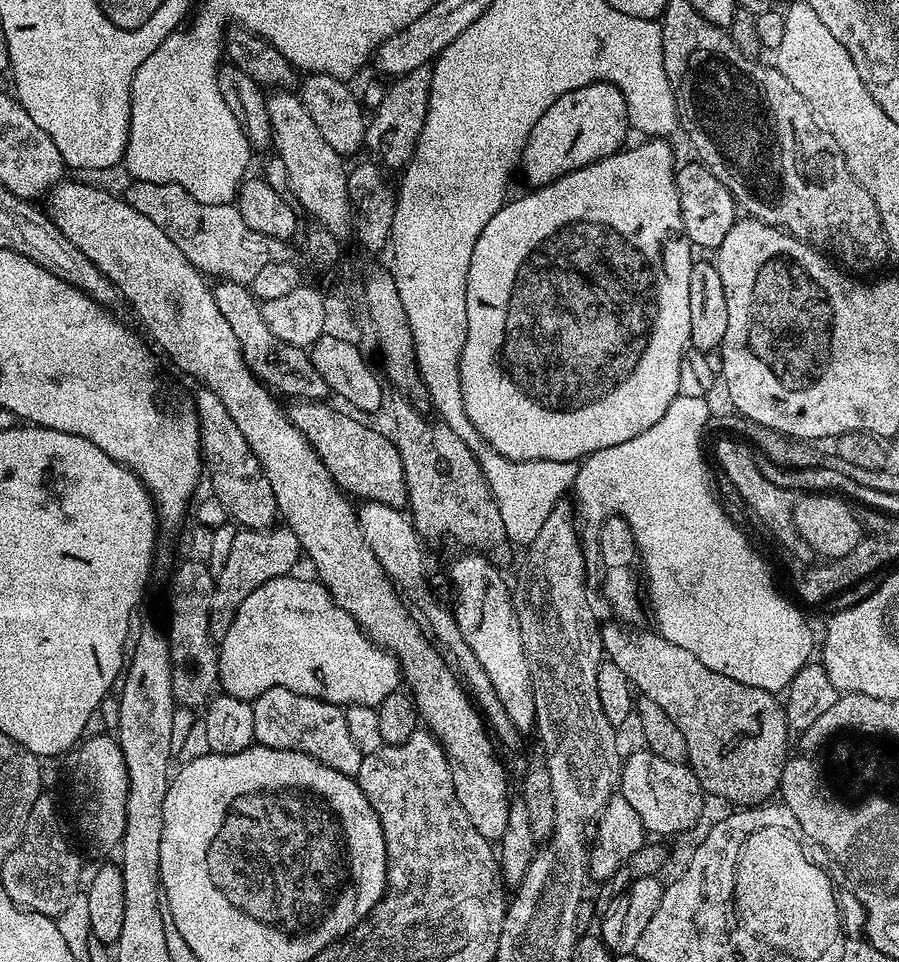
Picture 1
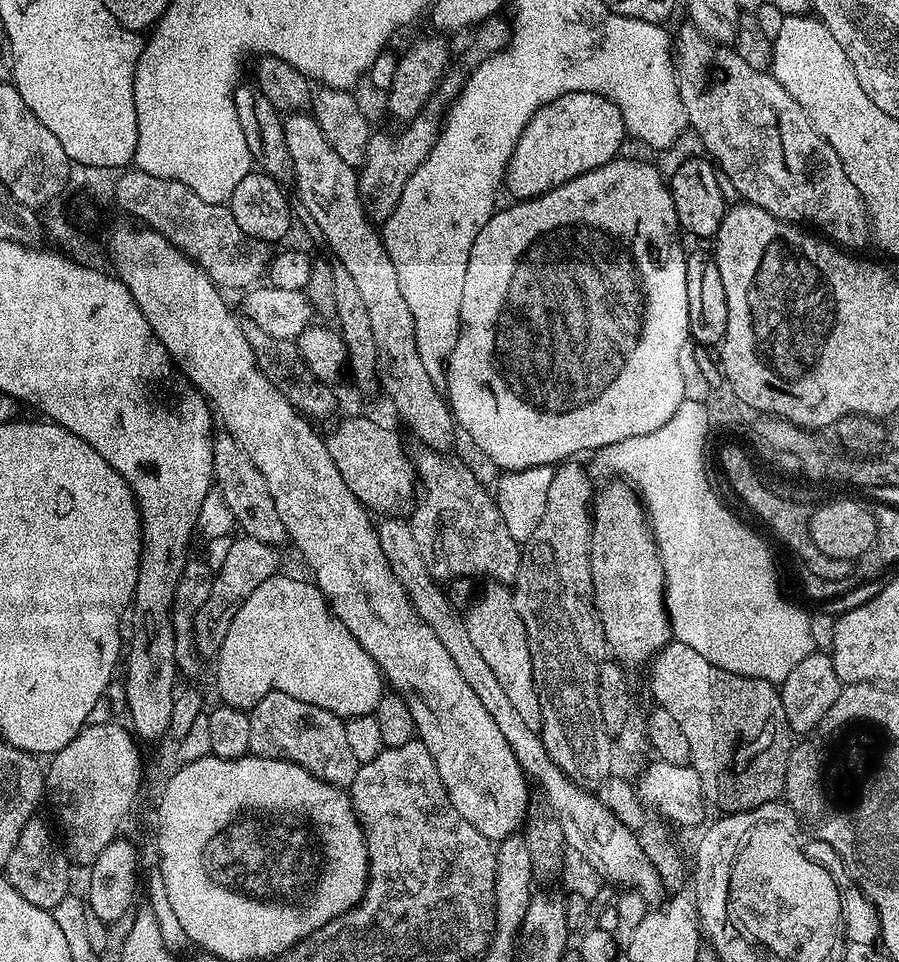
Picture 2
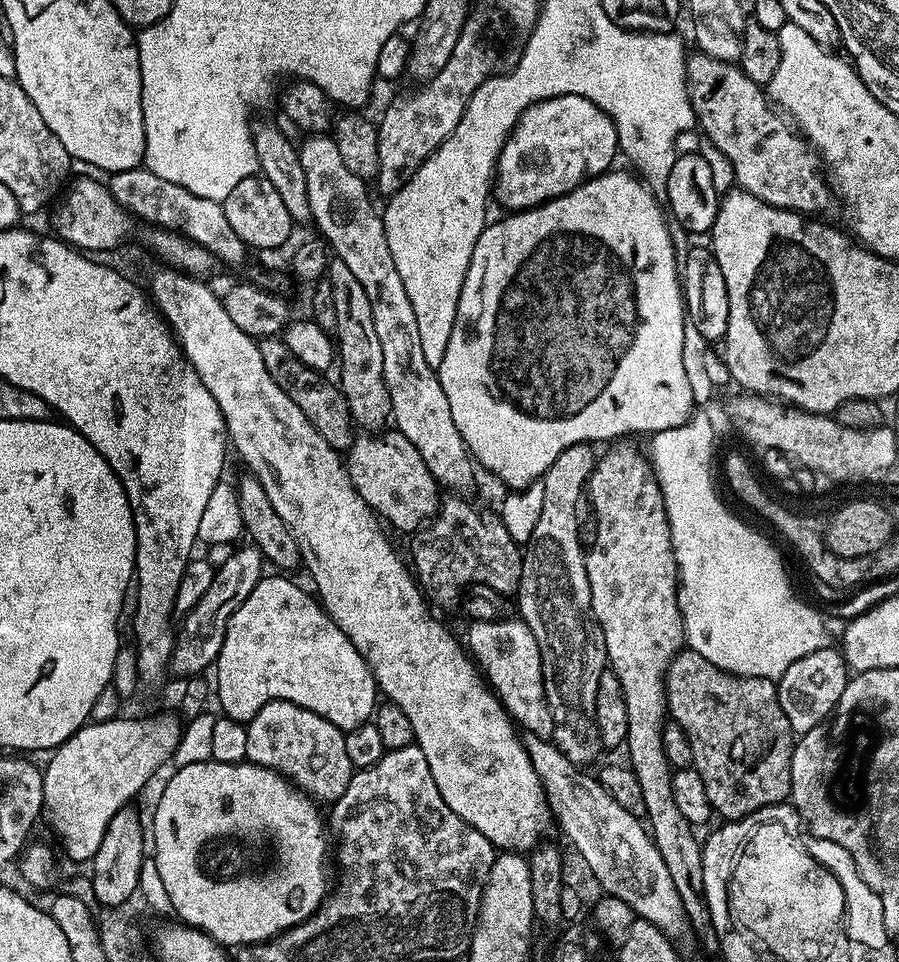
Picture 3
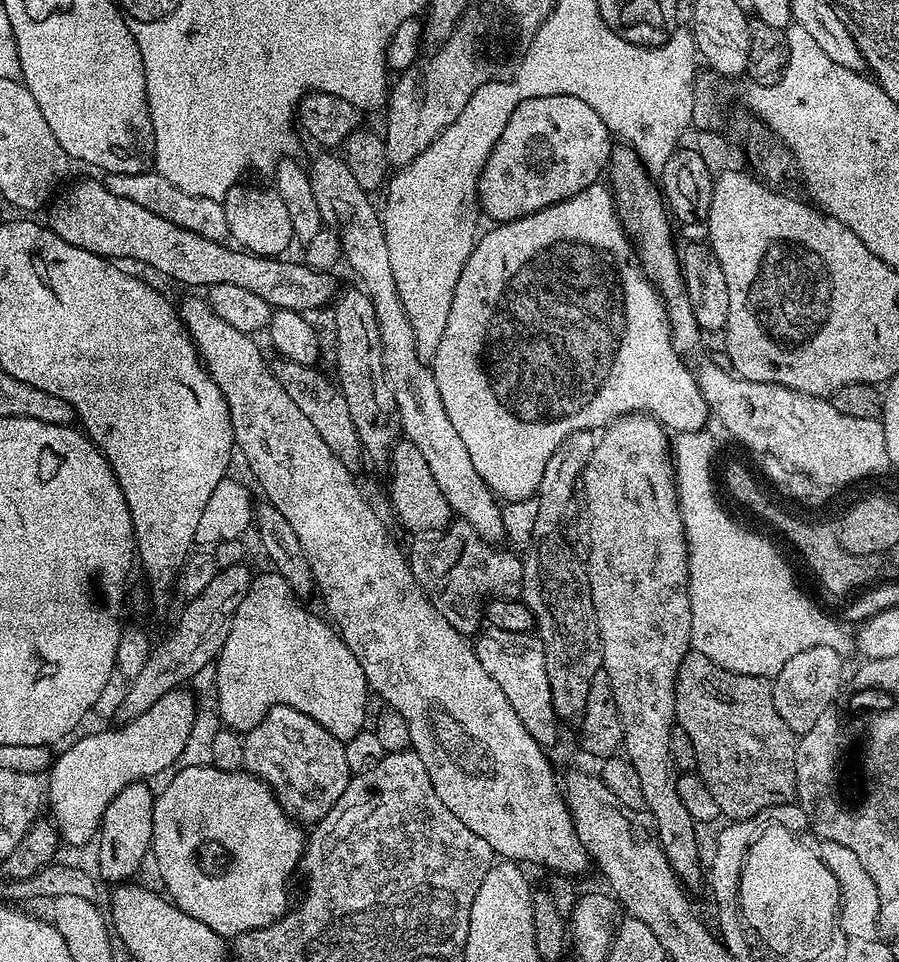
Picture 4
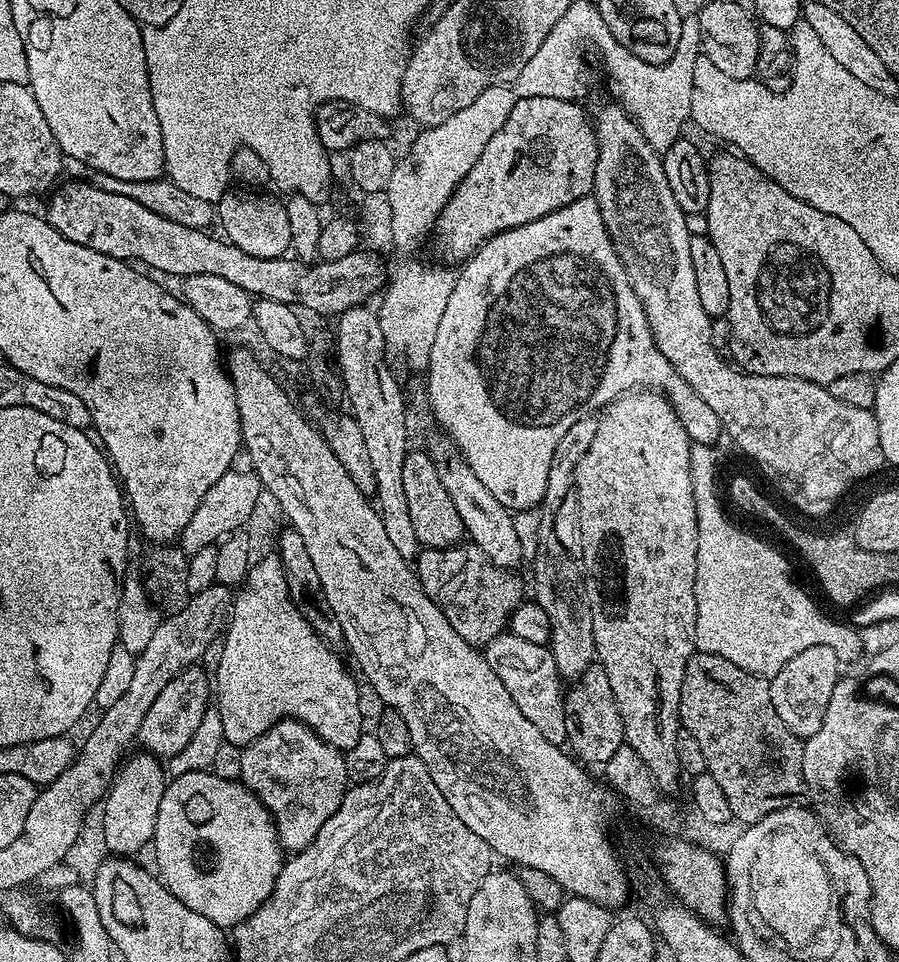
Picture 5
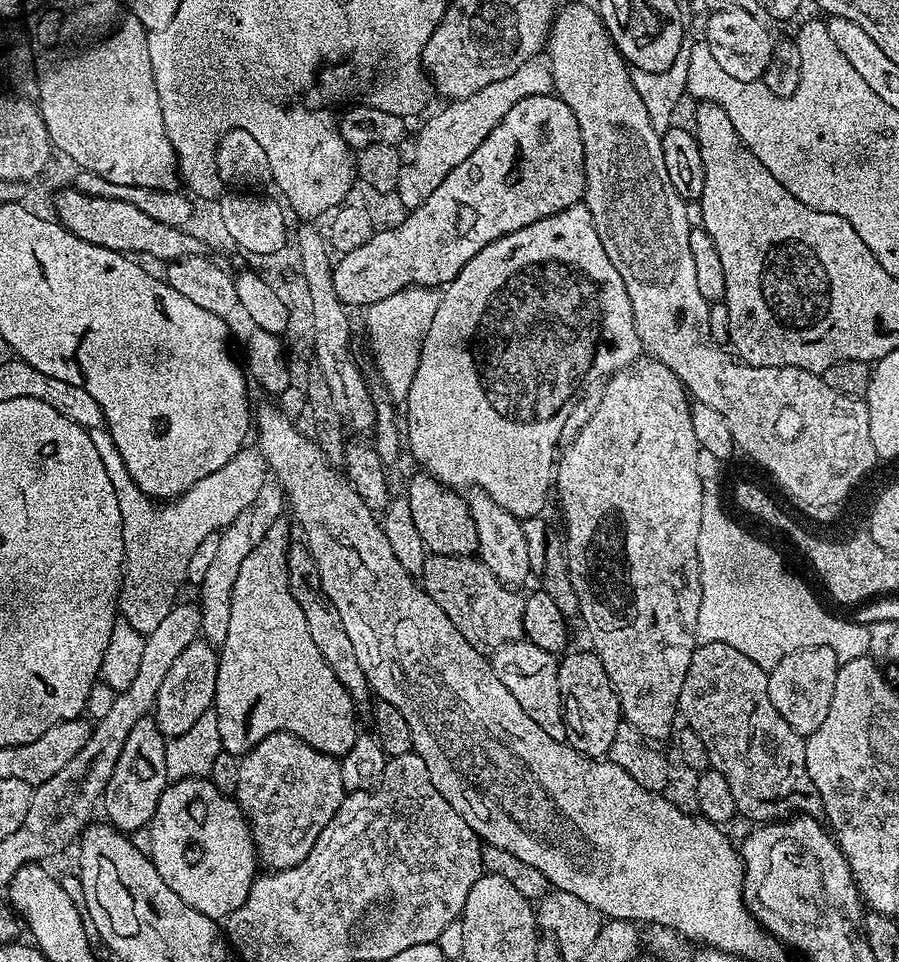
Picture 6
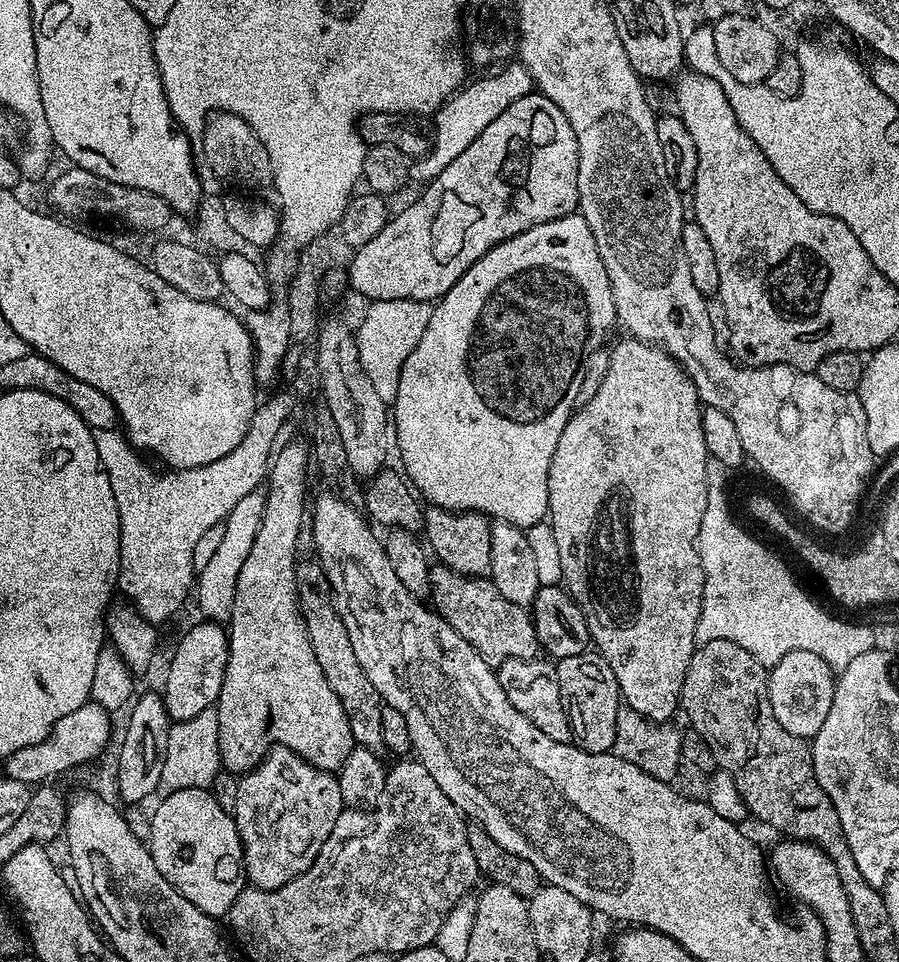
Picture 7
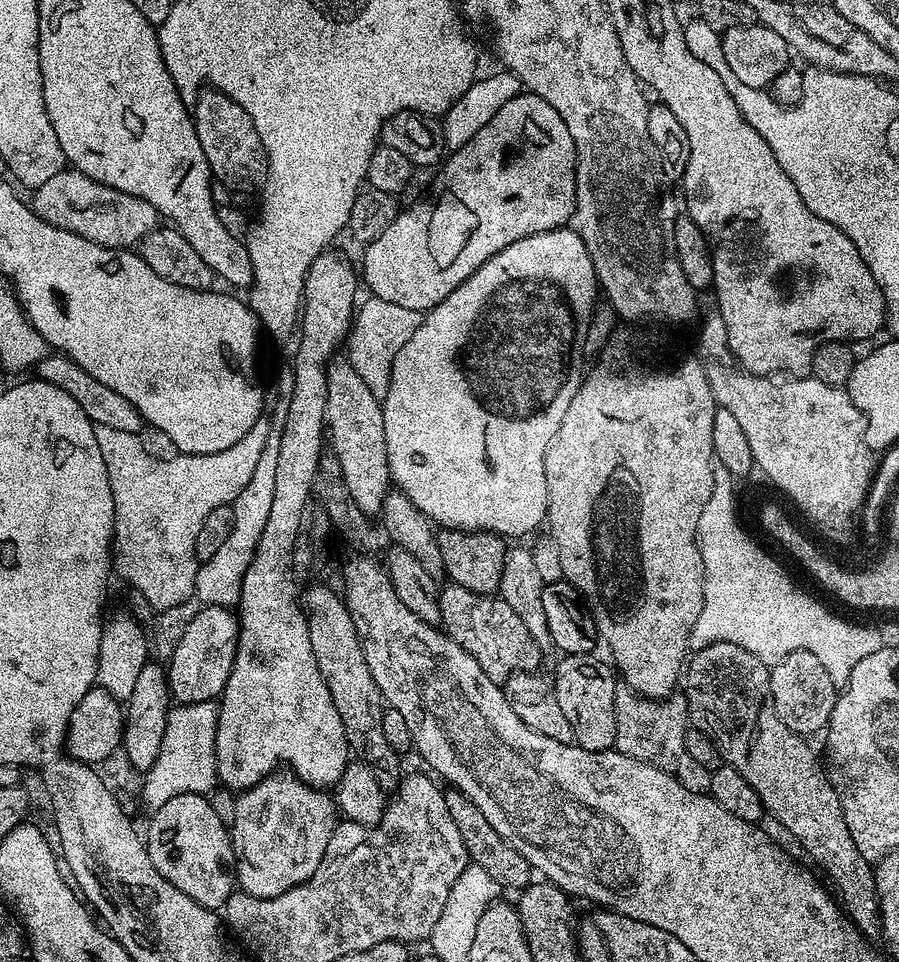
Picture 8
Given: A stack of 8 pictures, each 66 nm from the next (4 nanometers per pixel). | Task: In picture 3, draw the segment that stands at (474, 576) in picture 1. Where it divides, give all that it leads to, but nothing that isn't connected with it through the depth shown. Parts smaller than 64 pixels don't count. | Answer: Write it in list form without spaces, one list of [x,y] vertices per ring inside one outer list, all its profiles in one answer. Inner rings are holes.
[[[519,618],[473,620],[467,626],[467,651],[474,657],[492,691],[500,697],[508,715],[527,735],[551,737],[554,718],[546,702],[542,682],[542,658],[538,654],[538,642],[534,642],[530,626],[526,626],[526,622]]]

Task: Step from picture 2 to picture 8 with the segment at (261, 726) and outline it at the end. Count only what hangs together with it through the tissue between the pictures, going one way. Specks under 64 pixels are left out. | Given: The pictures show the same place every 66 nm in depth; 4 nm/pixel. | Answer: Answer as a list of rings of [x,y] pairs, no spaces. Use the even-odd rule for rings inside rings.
[[[273,774],[264,777],[262,782],[258,782],[253,788],[246,788],[243,792],[236,796],[236,805],[234,806],[234,818],[230,825],[232,833],[232,849],[236,855],[234,865],[234,880],[238,885],[239,891],[250,894],[254,898],[261,900],[262,898],[274,898],[278,894],[286,894],[288,890],[294,886],[298,886],[302,882],[306,882],[310,878],[310,874],[314,874],[314,870],[318,870],[318,862],[322,862],[322,854],[326,854],[326,846],[330,843],[330,834],[336,828],[338,823],[338,809],[335,799],[327,791],[312,788],[308,784],[296,779],[295,775],[280,776],[281,774]]]

